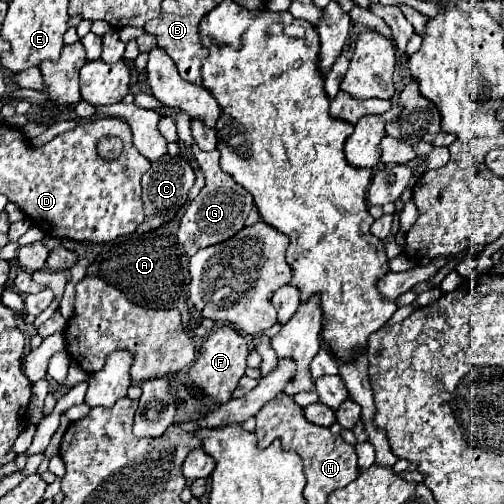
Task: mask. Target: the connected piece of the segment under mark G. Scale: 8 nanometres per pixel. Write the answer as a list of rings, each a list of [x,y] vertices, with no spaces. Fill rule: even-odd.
[[[196,143],[192,149],[194,149],[194,157],[196,157],[198,165],[202,167],[202,171],[206,175],[206,185],[200,191],[200,195],[188,205],[184,217],[180,219],[178,241],[184,245],[188,257],[192,257],[198,249],[222,243],[222,241],[230,239],[232,235],[236,235],[244,227],[246,217],[254,205],[252,195],[246,189],[242,189],[228,173],[222,171],[222,167],[218,163],[218,159],[220,159],[218,151],[202,151],[196,147]]]

